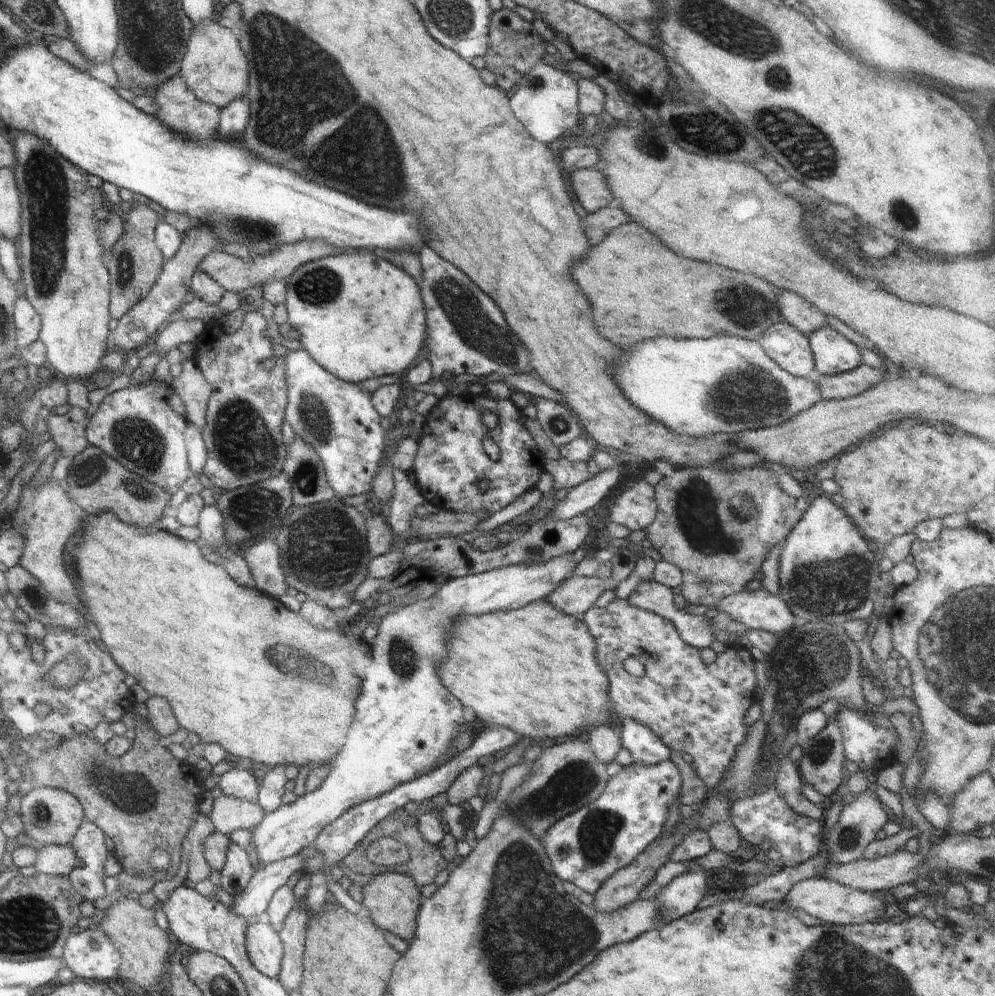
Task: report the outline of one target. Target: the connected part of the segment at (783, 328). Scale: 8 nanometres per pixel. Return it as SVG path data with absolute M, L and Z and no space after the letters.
M786 321L770 325L762 334L762 348L771 360L792 376L808 378L816 374L808 337Z

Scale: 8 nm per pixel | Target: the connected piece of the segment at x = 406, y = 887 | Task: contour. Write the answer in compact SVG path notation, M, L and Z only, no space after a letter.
M386 872L369 876L368 884L363 886L361 904L379 929L390 932L396 941L410 943L416 932L416 916L422 899L420 889L410 875Z

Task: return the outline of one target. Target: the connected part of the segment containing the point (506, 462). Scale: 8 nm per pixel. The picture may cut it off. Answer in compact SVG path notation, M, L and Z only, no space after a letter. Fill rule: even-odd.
M485 393L480 395L444 395L429 410L419 428L417 438L418 450L412 464L412 471L415 474L417 488L425 498L426 504L432 510L456 511L459 513L482 514L489 517L495 512L509 506L524 492L534 489L536 482L540 480L545 471L545 457L540 453L537 444L529 430L521 420L521 411L510 398L492 398ZM484 412L494 412L498 416L498 425L495 428L488 428L482 422ZM490 436L500 448L500 458L492 460L482 447L482 440ZM486 480L487 489L485 492L479 490L479 483Z

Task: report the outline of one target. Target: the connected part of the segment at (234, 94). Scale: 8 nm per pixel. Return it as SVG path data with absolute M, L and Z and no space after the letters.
M216 19L194 27L186 50L184 60L180 62L179 72L186 86L196 94L196 98L222 110L230 102L242 100L242 96L248 95L246 86L249 76L246 58L240 50L236 36L228 28L216 24Z

